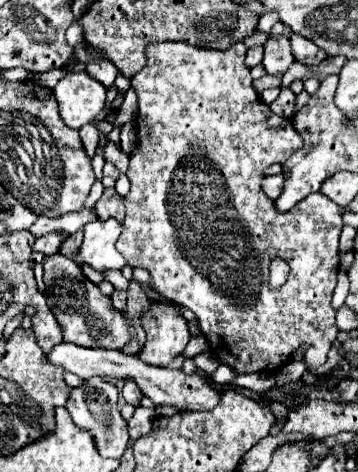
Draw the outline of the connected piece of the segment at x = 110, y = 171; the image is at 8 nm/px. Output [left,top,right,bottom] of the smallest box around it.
[102,163,120,187]

